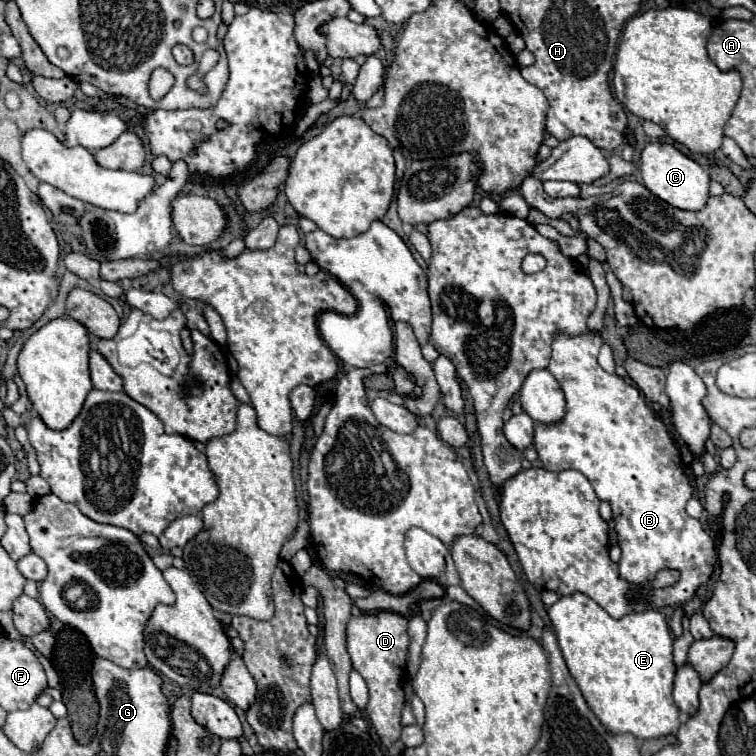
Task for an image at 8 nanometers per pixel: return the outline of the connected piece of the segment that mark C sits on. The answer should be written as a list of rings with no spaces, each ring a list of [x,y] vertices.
[[[660,141],[646,143],[646,147],[640,153],[640,173],[648,191],[660,197],[662,201],[670,203],[672,207],[678,207],[684,211],[700,211],[710,197],[708,195],[710,177],[706,175],[706,171],[696,161],[682,155],[670,143],[660,143]]]

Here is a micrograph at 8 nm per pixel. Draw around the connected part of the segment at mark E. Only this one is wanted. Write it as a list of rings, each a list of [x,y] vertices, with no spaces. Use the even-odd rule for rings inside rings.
[[[582,593],[560,597],[550,609],[548,617],[558,637],[560,651],[568,665],[570,675],[578,683],[588,707],[600,719],[600,723],[612,733],[630,733],[636,739],[654,739],[670,735],[680,725],[680,709],[672,699],[672,683],[676,665],[672,661],[672,635],[666,619],[660,611],[648,609],[632,613],[622,619],[612,619],[600,605]]]

